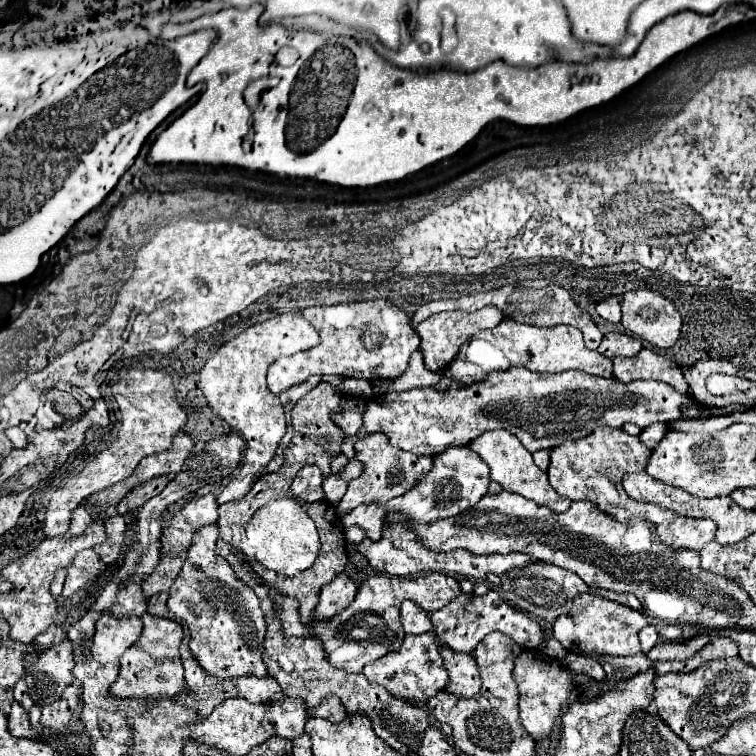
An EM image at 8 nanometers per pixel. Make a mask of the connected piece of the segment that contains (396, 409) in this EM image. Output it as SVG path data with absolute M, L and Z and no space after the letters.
M511 367L507 371L491 371L485 381L475 383L471 387L457 387L455 383L447 391L433 391L431 387L411 389L403 393L383 393L383 397L375 397L367 403L363 429L353 437L365 437L369 433L385 433L389 443L397 449L415 453L415 455L439 455L449 447L469 445L471 439L483 435L485 431L505 429L513 433L529 453L541 449L553 449L563 445L565 441L577 441L589 435L595 427L607 425L613 429L623 427L623 423L635 423L639 427L649 427L651 423L669 423L681 417L681 409L691 399L667 383L661 381L631 381L623 383L615 377L599 379L595 375L587 375L583 371L563 371L563 373L533 373L525 367Z

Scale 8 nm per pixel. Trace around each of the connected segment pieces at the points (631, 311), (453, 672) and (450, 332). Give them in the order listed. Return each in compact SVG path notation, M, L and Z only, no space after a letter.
M637 289L637 291L629 291L623 295L623 319L621 319L621 325L633 333L635 337L639 339L645 339L649 341L651 345L659 347L659 349L669 349L677 343L679 335L681 335L681 315L679 311L675 309L675 305L653 293L653 291L643 291L643 289Z
M441 647L439 653L449 673L449 683L445 685L443 691L463 699L475 697L481 689L481 677L479 677L473 653L457 653L449 647Z
M493 305L483 307L479 311L467 313L467 311L443 311L437 315L431 315L429 319L425 319L423 323L419 323L415 327L415 331L421 337L421 353L425 359L425 367L429 371L439 371L445 365L451 365L457 359L459 347L469 341L477 331L481 329L491 329L495 325L499 325L503 321L503 313L499 313L499 309L495 309Z

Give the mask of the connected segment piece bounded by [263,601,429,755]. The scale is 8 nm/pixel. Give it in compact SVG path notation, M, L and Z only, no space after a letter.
M267 601L267 609L263 609L263 613L267 617L267 629L271 629L271 633L267 633L263 659L265 659L269 675L281 685L283 695L303 697L303 701L307 701L307 707L317 707L325 697L337 695L341 703L345 705L347 713L363 711L371 719L373 731L397 753L407 755L419 749L419 741L423 739L423 733L429 725L429 715L421 705L413 705L409 701L391 697L387 689L379 685L371 685L363 677L363 673L353 675L353 673L335 669L327 661L325 649L317 637L315 641L291 641L291 637L283 635L283 627L279 621L275 621L275 613L271 613L271 601Z

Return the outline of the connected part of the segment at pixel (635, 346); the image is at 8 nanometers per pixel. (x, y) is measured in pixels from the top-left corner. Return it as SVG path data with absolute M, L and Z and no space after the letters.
M607 333L601 341L601 345L597 347L597 351L605 357L615 357L615 355L623 355L623 357L633 357L641 351L641 341L625 335L625 333Z

